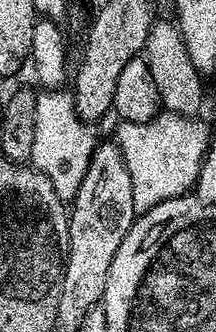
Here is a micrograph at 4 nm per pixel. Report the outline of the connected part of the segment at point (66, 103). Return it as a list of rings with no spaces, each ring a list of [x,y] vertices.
[[[43,90],[36,101],[36,138],[29,162],[35,171],[42,171],[52,181],[63,201],[72,201],[84,181],[84,173],[96,146],[95,128],[74,111],[74,96],[69,90]]]

